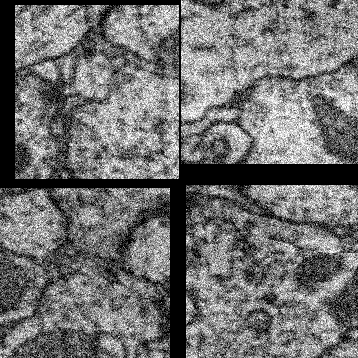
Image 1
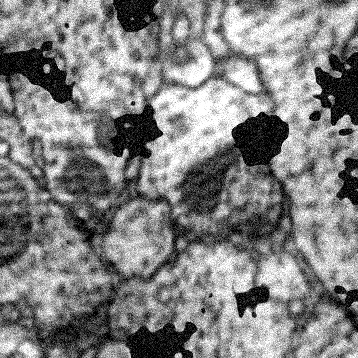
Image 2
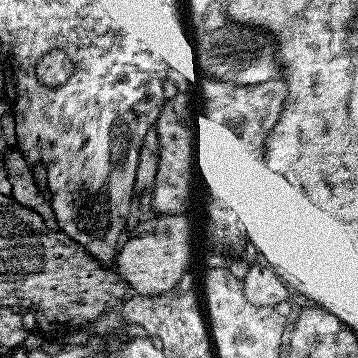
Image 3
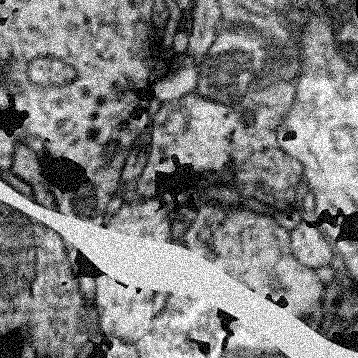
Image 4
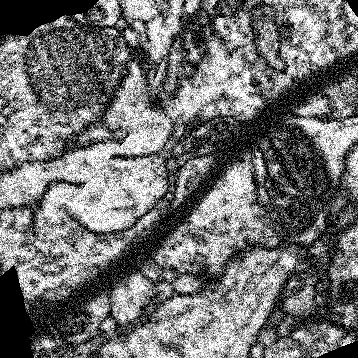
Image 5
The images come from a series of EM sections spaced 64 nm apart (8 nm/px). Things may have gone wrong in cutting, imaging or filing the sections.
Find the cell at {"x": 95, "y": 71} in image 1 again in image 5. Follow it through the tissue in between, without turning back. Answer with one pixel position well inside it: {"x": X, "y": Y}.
{"x": 130, "y": 290}

